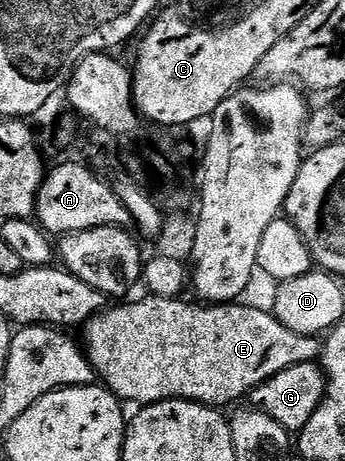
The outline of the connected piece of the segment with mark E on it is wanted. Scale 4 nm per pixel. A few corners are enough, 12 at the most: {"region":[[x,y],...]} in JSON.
{"region":[[144,295],[82,348],[121,402],[225,407],[316,361],[244,303]]}

